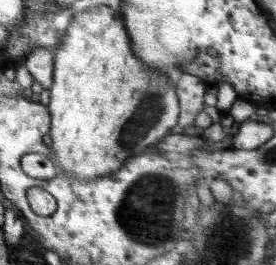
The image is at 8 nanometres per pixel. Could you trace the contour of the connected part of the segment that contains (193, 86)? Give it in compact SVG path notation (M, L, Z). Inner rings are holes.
M180 73L177 78L176 89L180 100L180 122L179 127L192 125L199 111L203 109L203 95L206 86L201 82L200 77Z

